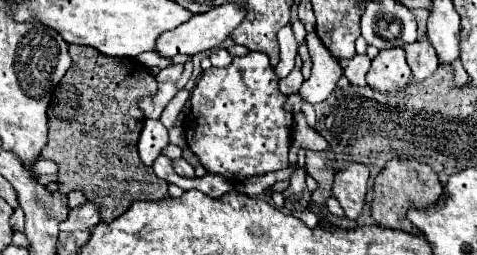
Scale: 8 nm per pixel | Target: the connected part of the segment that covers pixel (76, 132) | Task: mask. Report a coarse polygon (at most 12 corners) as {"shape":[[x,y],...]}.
{"shape":[[70,45],[42,159],[114,221],[168,185],[138,157],[136,59]]}

